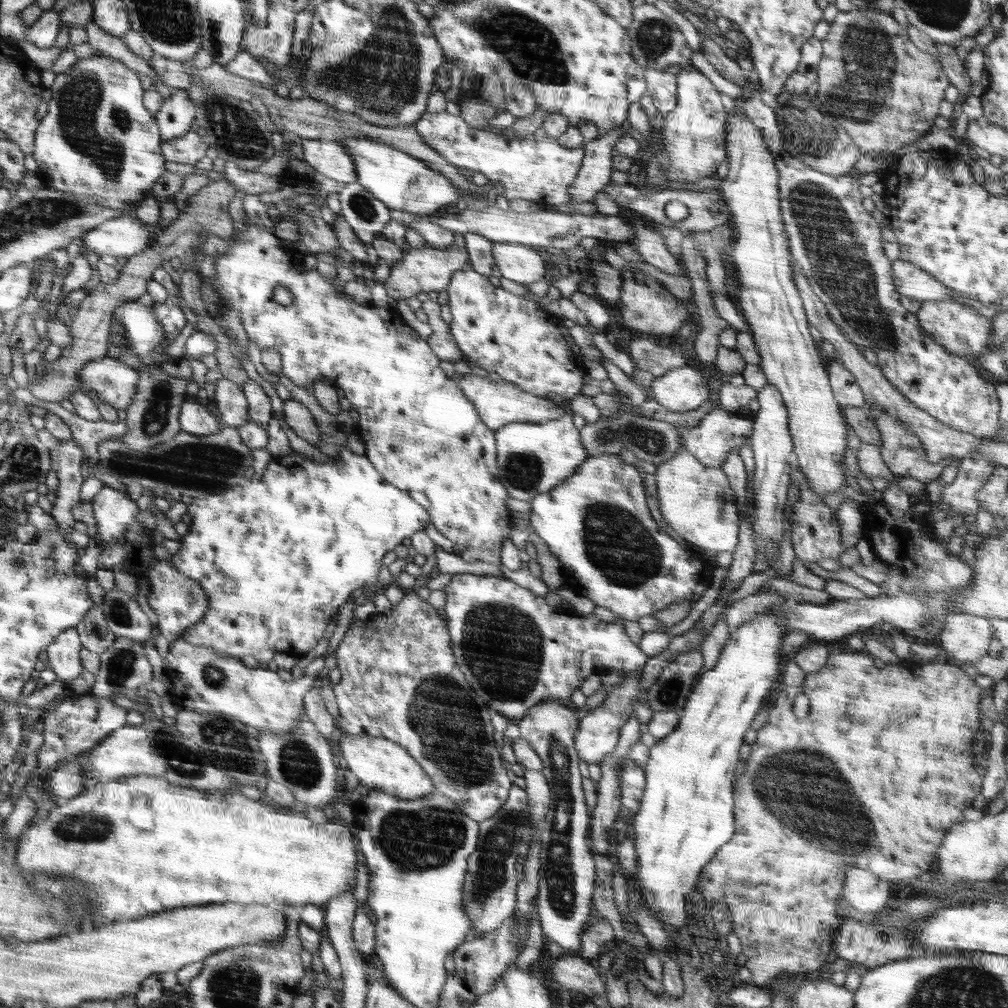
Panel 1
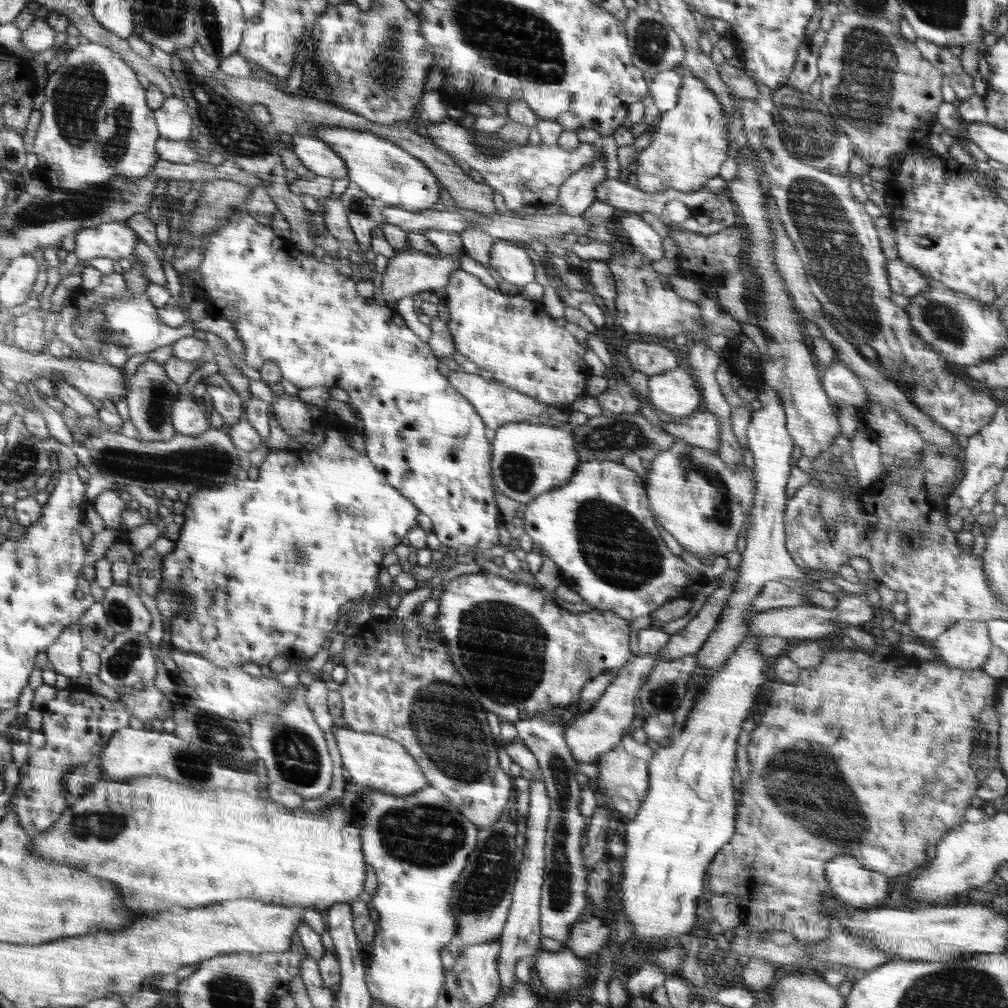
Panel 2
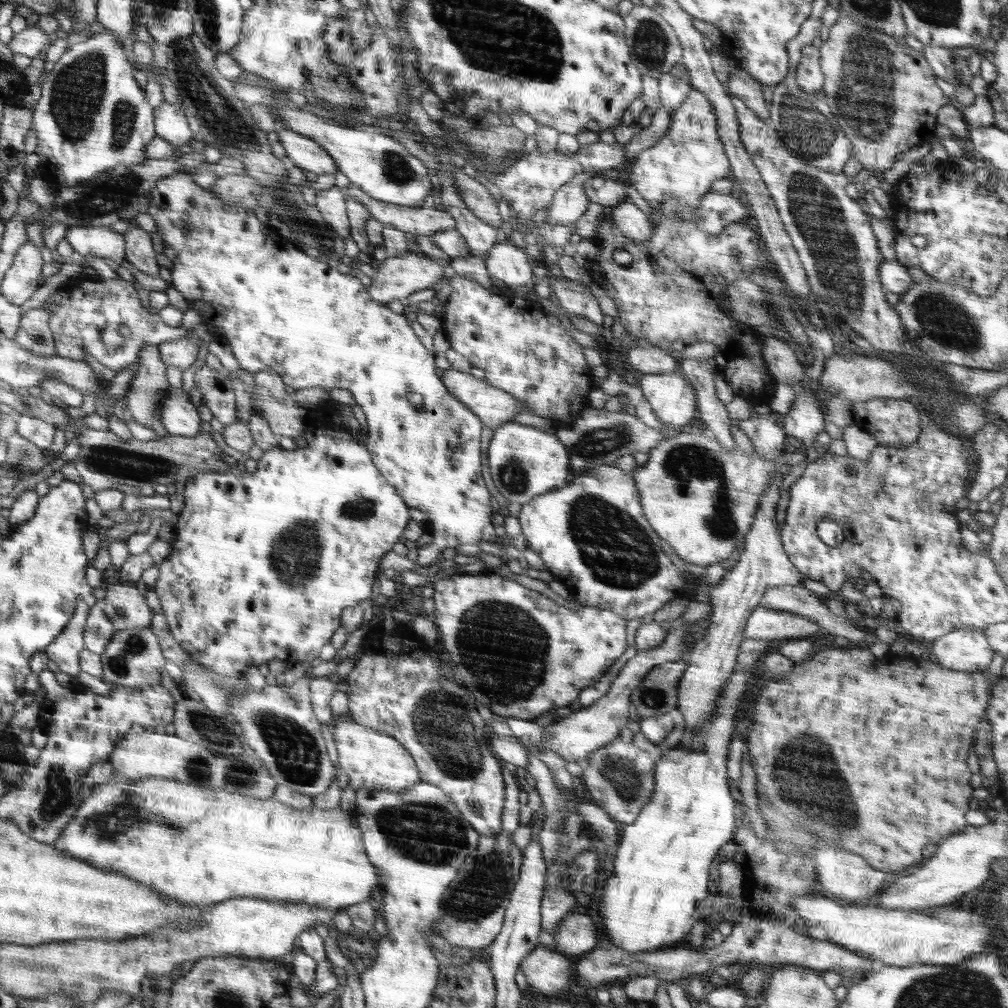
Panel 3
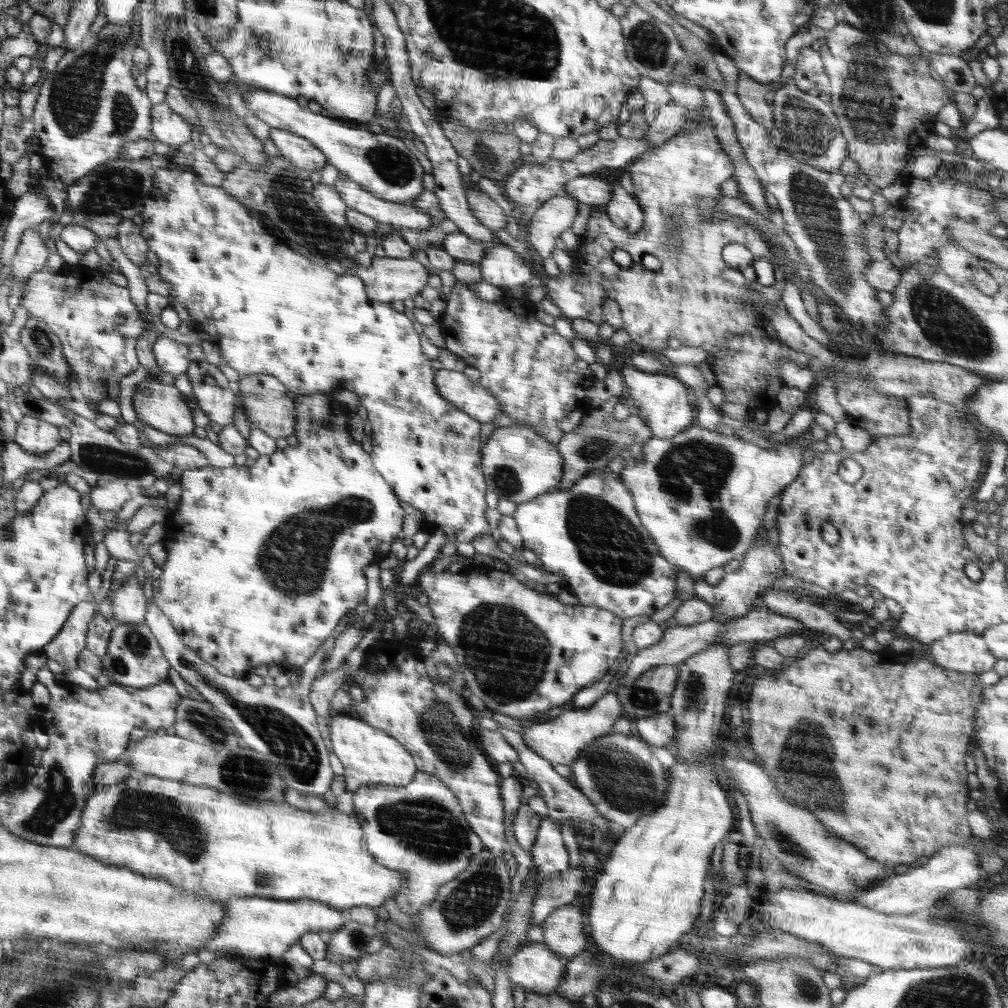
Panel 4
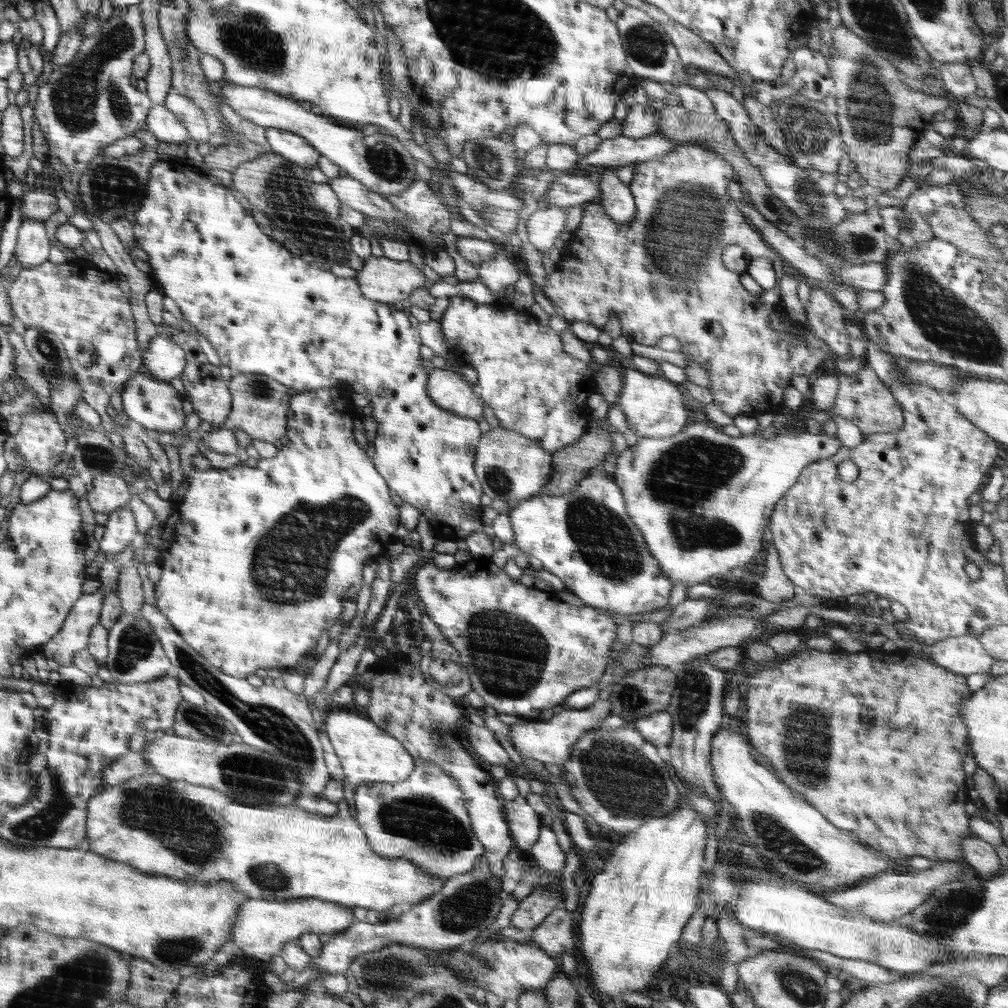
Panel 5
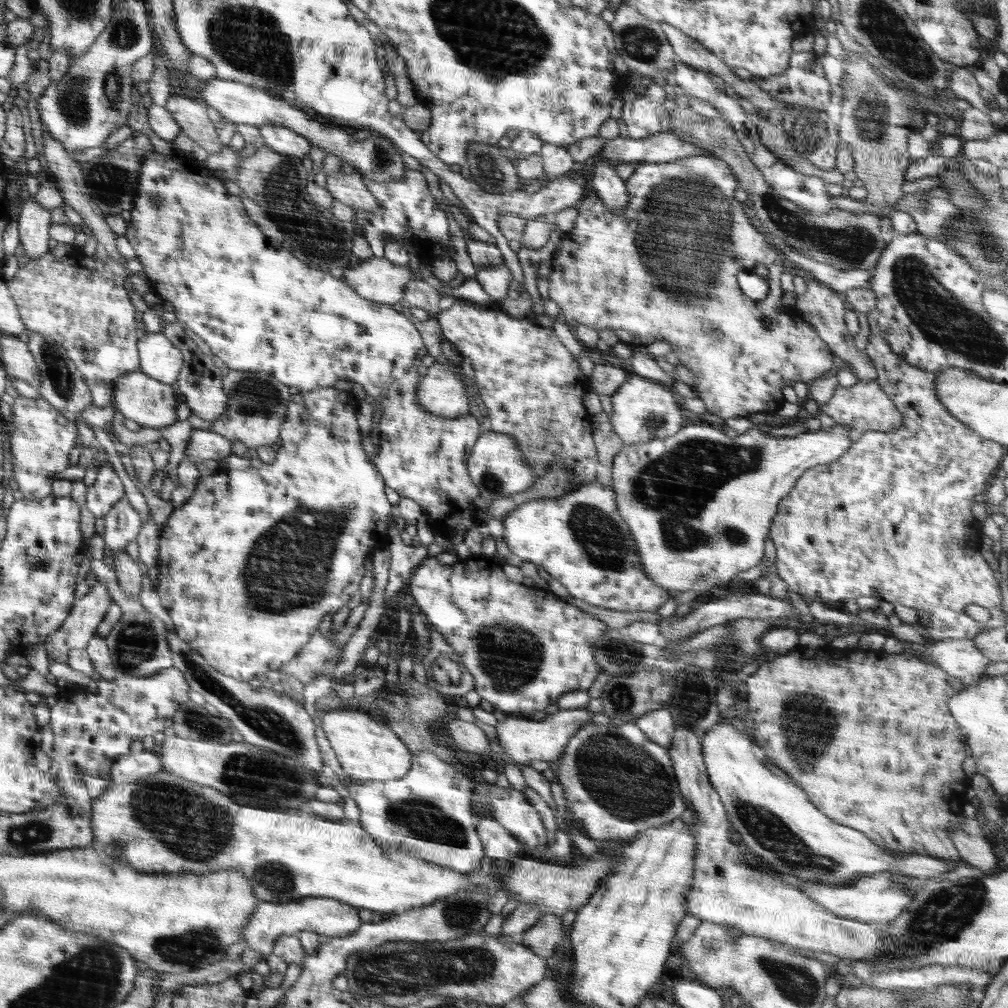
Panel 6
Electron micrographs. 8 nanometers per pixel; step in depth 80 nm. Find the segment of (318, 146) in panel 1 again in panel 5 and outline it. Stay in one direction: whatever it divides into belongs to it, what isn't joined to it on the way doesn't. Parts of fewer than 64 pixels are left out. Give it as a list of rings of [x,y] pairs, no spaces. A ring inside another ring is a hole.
[[[268,128],[265,132],[267,145],[272,153],[279,154],[300,166],[310,170],[321,161],[318,152],[305,138],[281,128]]]

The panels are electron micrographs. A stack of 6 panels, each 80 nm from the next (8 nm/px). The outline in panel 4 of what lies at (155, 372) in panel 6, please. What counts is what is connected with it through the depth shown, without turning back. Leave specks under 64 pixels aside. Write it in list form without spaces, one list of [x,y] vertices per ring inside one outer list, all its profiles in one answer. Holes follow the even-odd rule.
[[[158,336],[153,346],[153,353],[162,372],[175,377],[182,374],[190,364],[189,348],[176,340]]]

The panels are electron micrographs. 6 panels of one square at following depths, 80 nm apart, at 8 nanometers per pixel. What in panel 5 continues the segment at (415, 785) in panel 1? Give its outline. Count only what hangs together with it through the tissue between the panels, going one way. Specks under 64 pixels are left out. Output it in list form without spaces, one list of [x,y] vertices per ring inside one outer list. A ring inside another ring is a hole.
[[[346,710],[324,715],[325,734],[340,759],[345,782],[343,796],[349,805],[350,816],[356,816],[354,790],[364,783],[395,783],[406,780],[415,767],[415,758],[408,754],[404,745],[373,724],[360,710]]]

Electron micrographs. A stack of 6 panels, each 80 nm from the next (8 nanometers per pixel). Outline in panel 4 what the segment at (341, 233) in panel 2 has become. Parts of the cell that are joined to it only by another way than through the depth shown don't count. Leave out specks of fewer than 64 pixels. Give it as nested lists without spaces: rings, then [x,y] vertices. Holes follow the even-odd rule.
[[[322,184],[309,185],[309,191],[324,216],[344,232],[349,227],[346,221],[349,207],[340,197],[340,193],[334,189],[334,186]]]

